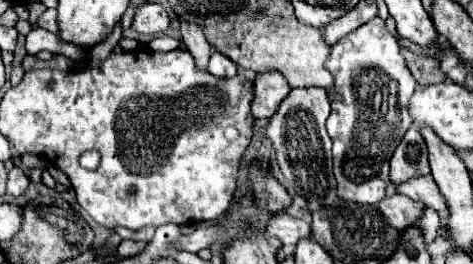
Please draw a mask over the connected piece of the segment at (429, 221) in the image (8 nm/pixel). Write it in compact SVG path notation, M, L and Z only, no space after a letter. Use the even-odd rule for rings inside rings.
M427 208L421 222L421 236L425 238L425 244L431 244L437 238L437 230L439 230L439 214L433 208Z

